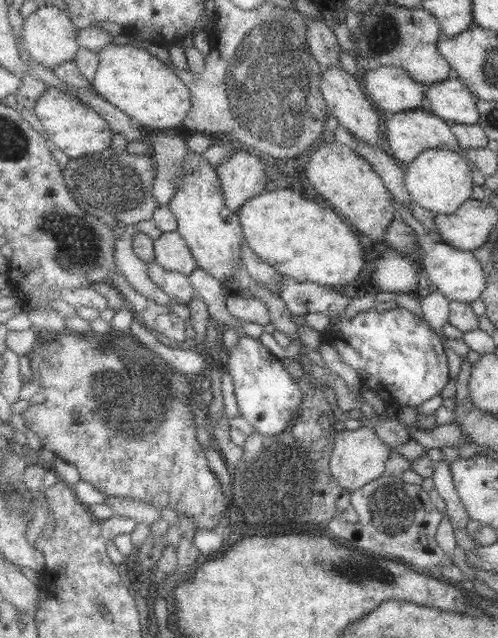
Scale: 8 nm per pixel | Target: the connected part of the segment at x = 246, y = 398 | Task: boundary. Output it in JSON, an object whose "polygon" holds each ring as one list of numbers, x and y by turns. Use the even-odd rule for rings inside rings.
{"polygon":[[250,336,239,338,232,352,225,353,224,356,223,363,233,378,239,412,255,428,256,435,274,436,286,430,295,410,302,404,305,395,303,382,294,381,290,372,284,368,280,361,281,359,270,353,262,345,259,338,253,339]]}

